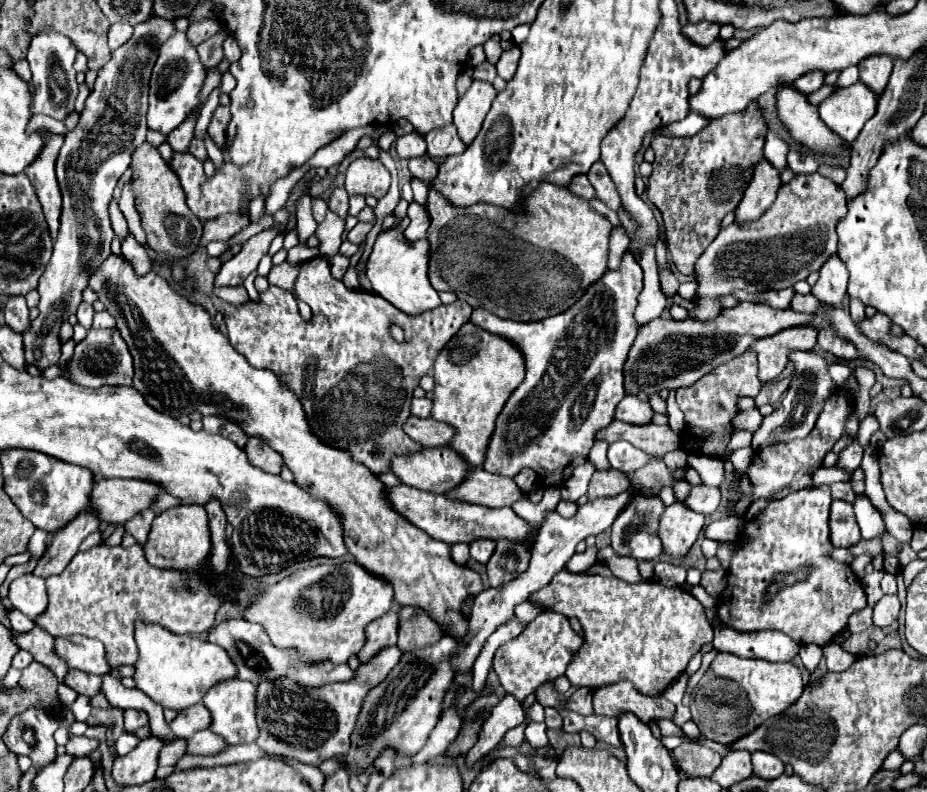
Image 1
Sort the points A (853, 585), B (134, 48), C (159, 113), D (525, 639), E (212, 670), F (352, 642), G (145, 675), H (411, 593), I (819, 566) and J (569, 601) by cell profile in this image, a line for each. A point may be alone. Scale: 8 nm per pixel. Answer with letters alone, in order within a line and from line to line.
A I
B
C
D
E G
F
H
J

